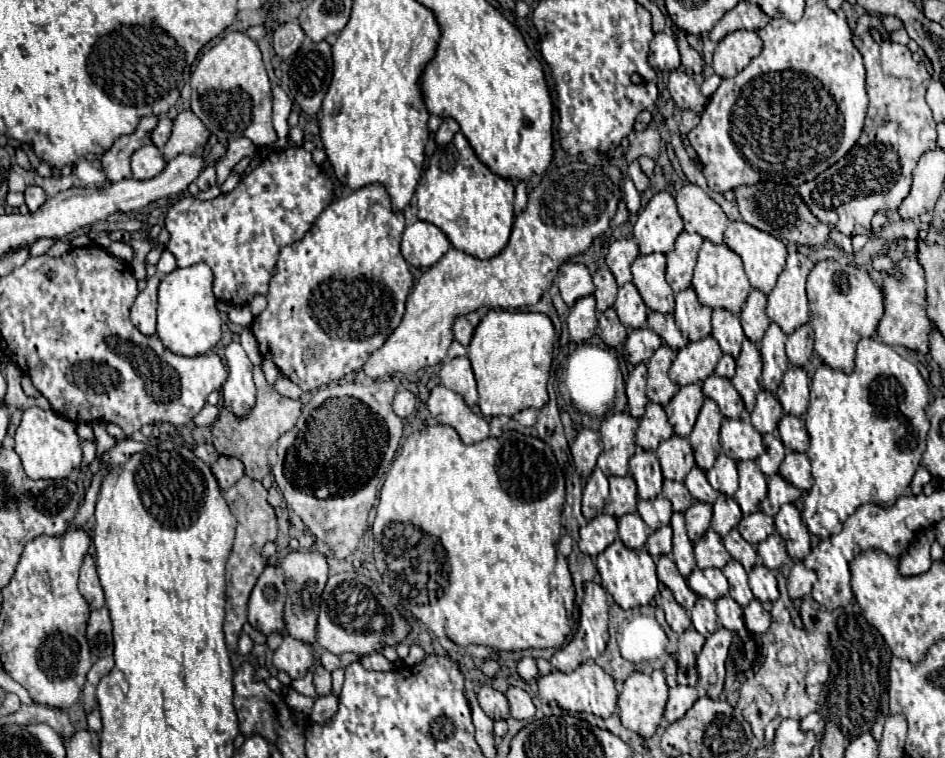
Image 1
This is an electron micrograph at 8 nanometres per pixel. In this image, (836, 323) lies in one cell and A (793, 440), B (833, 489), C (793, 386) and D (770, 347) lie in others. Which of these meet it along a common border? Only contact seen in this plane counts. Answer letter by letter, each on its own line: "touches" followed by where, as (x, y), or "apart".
A: apart
B: touches (854, 358)
C: apart
D: apart

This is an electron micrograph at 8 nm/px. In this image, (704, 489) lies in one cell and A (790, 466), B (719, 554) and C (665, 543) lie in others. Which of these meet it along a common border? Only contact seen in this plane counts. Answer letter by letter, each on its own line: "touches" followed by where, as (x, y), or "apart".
A: apart
B: apart
C: apart

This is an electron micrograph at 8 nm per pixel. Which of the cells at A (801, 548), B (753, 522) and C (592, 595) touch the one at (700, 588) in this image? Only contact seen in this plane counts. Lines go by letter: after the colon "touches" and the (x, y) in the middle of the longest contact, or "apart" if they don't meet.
A: apart
B: apart
C: apart

